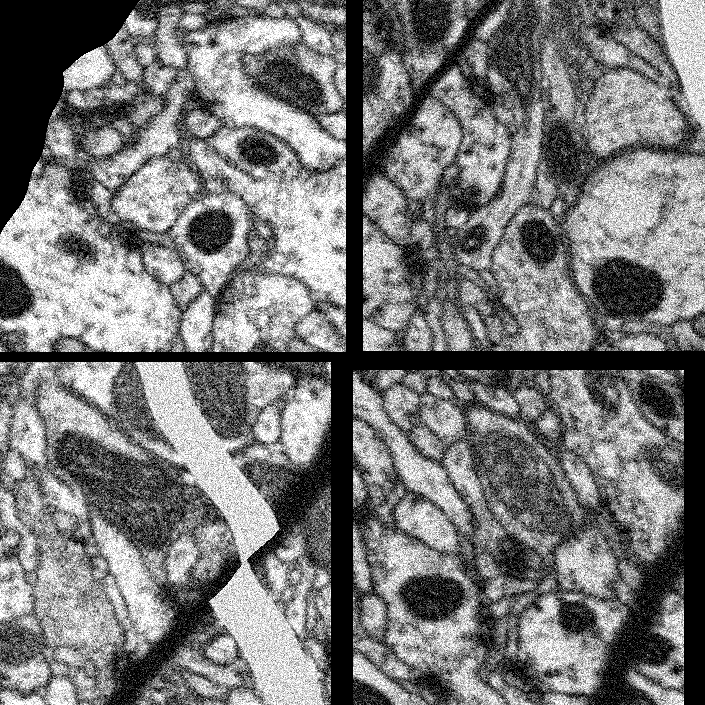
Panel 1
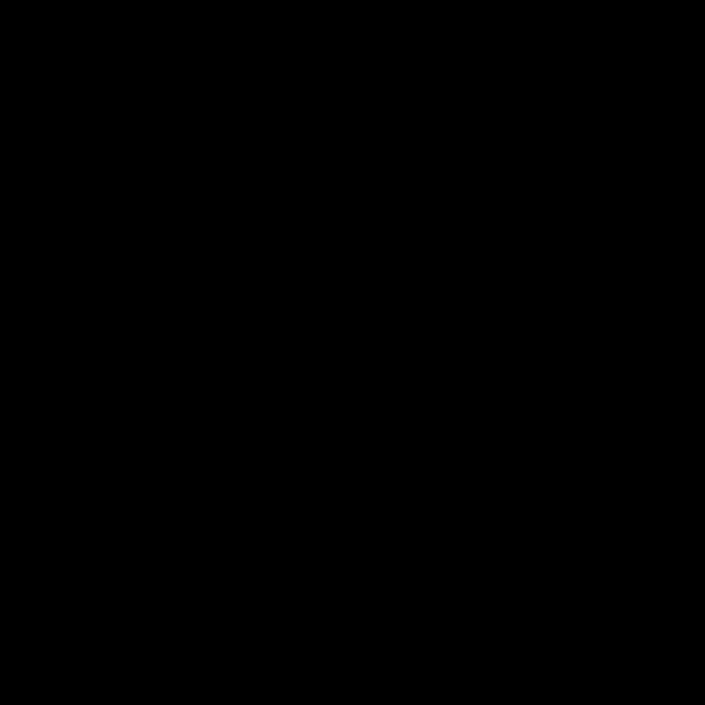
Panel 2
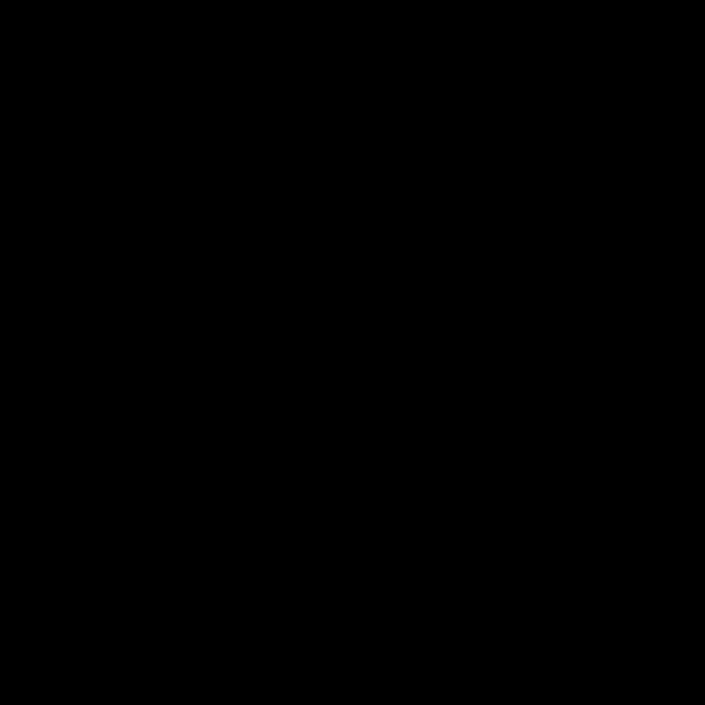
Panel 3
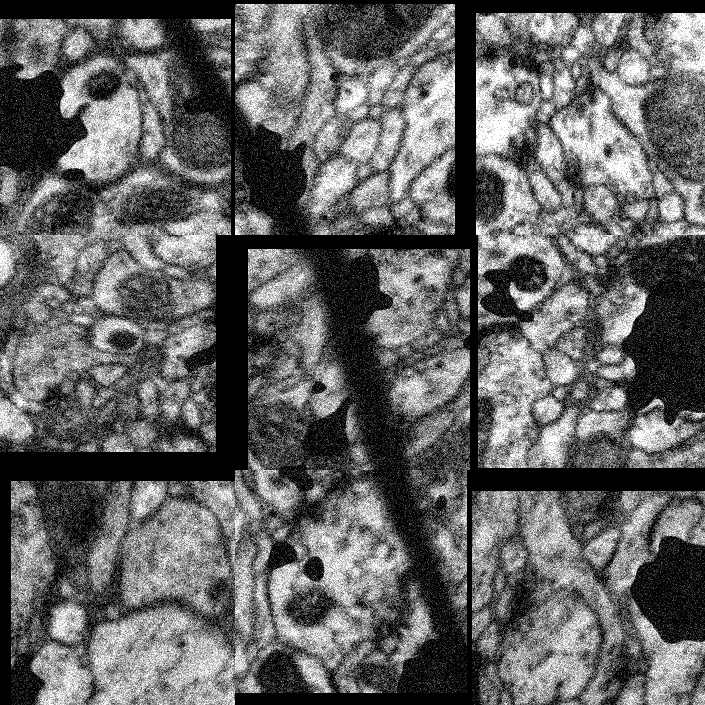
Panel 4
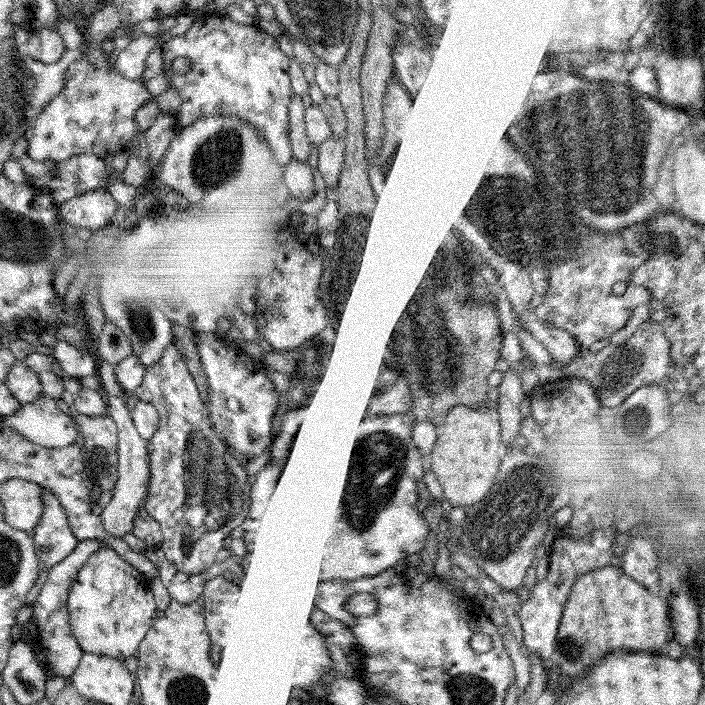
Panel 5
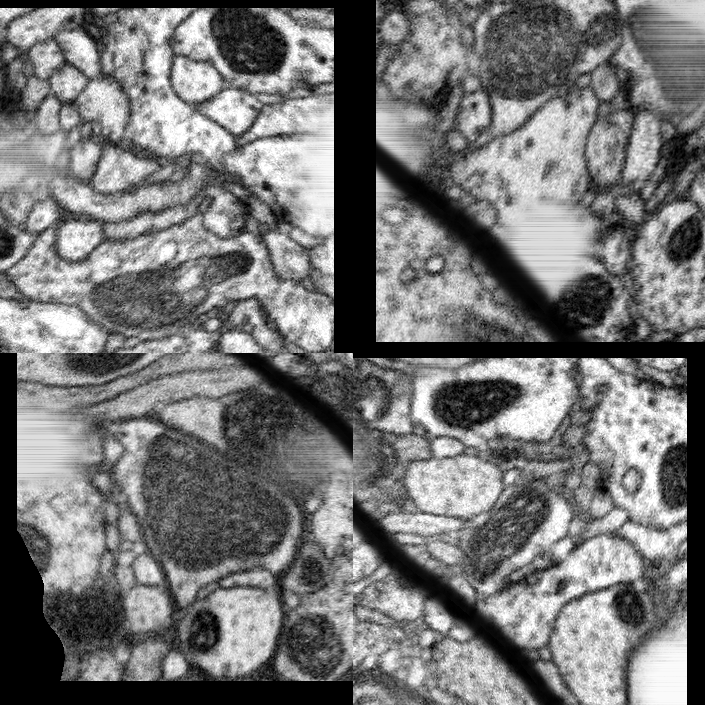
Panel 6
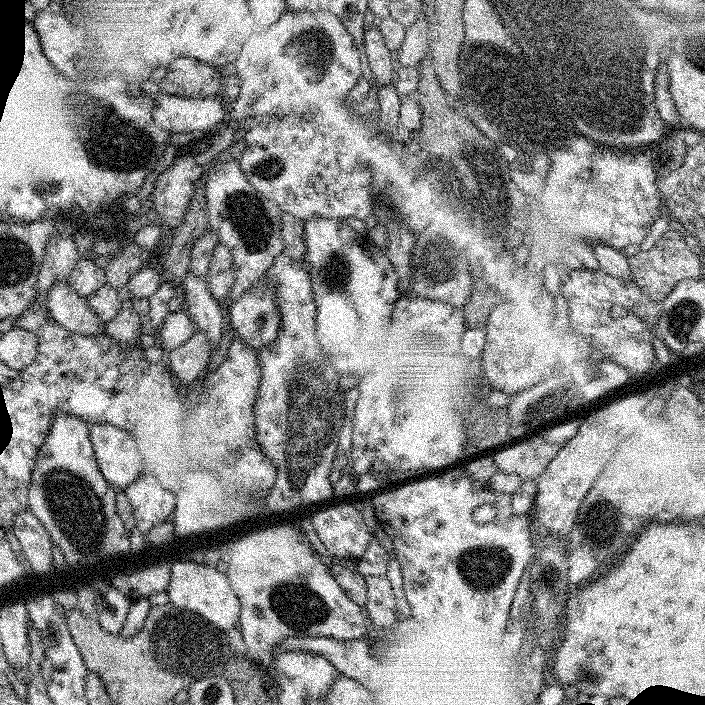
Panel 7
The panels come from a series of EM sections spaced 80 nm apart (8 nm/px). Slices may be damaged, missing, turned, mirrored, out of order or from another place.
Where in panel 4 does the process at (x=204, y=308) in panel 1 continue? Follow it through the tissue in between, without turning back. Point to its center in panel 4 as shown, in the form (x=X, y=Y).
(x=561, y=370)

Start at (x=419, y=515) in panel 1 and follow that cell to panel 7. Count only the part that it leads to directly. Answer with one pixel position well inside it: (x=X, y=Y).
(x=117, y=455)

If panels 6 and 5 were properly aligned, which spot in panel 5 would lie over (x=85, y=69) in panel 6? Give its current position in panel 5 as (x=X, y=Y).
(x=12, y=395)

